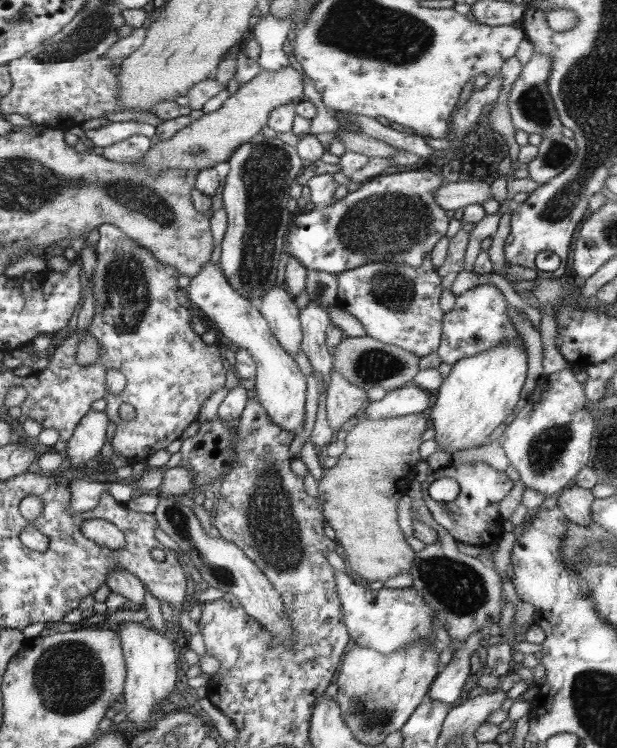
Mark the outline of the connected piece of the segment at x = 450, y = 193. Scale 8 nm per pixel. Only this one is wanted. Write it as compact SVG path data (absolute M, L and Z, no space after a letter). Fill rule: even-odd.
M463 179L444 183L437 192L437 204L444 210L464 209L470 204L482 204L494 198L490 185L484 181L464 181Z

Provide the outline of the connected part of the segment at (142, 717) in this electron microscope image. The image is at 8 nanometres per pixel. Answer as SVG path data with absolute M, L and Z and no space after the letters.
M122 622L117 624L117 633L125 648L125 659L128 661L129 676L126 679L123 707L126 711L127 721L132 722L134 730L144 732L146 728L153 727L152 708L162 698L170 694L176 684L176 648L174 643L158 631L150 630L144 622Z

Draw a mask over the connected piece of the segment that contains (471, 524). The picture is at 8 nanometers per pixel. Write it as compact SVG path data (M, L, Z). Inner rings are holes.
M476 461L458 465L449 464L443 469L433 471L422 483L421 490L428 511L440 526L448 530L453 539L464 544L484 547L498 542L500 536L504 534L503 518L498 518L498 504L490 504L490 502L500 502L502 498L506 498L514 488L514 483L508 475L504 474L504 471L496 470L486 462ZM444 477L453 478L459 484L459 496L453 502L435 502L427 496L430 484Z

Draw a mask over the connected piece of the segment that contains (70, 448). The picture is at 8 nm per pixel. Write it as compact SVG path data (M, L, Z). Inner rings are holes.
M90 410L73 432L73 438L66 443L66 456L72 467L80 467L94 458L106 442L107 414L104 411Z

